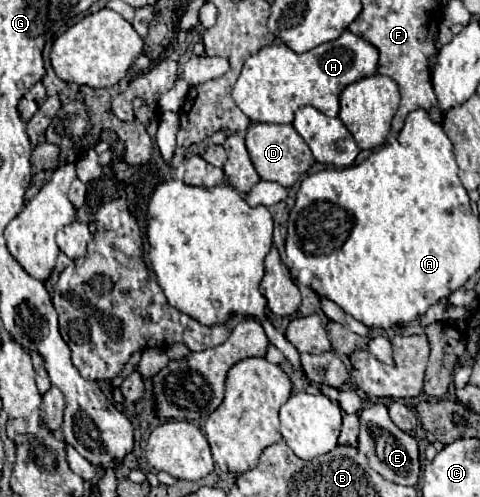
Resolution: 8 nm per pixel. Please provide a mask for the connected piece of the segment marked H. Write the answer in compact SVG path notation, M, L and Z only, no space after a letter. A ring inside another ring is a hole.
M345 30L337 40L325 42L309 52L295 54L285 44L271 44L253 54L233 86L235 104L253 122L291 124L297 108L311 104L325 116L339 114L339 94L345 86L377 72L379 50L361 36Z

